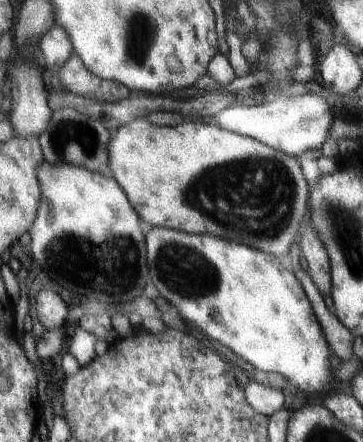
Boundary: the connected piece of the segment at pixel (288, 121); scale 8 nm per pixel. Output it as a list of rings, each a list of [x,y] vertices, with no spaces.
[[[309,86],[302,93],[301,96],[293,96],[290,92],[283,94],[279,91],[277,99],[258,106],[253,103],[241,107],[235,104],[226,106],[208,121],[231,132],[261,140],[291,156],[299,156],[308,150],[320,150],[333,127],[331,103],[321,86],[314,86],[314,89]]]

